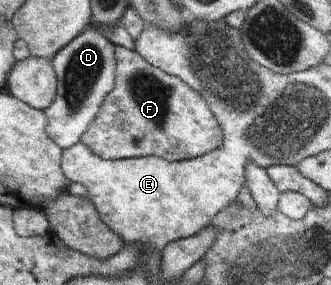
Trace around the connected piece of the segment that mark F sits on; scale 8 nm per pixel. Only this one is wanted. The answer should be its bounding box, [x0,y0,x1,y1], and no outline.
[80,46,222,161]

